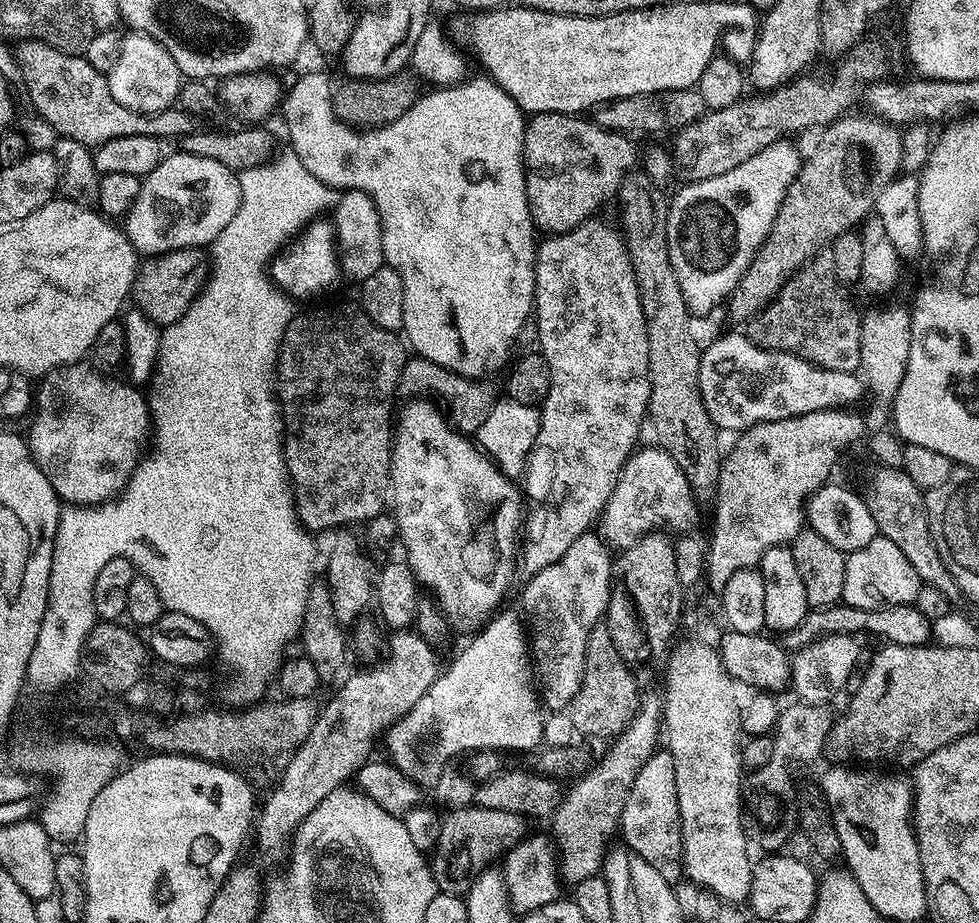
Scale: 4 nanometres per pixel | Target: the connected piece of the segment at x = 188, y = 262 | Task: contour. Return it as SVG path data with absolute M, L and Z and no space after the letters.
M179 248L148 256L139 265L131 299L143 316L157 326L178 322L190 310L210 277L210 256L204 248Z

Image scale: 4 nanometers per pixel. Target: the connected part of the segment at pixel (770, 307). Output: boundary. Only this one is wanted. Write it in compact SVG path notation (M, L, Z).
M804 266L785 279L776 296L752 317L747 335L759 348L789 352L826 370L855 373L861 367L861 313L856 313L831 271L819 272L812 267Z

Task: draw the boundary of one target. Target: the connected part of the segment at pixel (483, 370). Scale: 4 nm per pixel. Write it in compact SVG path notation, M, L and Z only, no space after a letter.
M308 72L305 76L300 76L292 84L292 89L287 89L286 95L282 100L282 110L284 108L284 124L288 127L288 140L291 151L295 152L297 158L302 162L302 166L306 166L306 170L310 170L310 174L314 174L314 178L318 178L324 184L333 190L347 190L349 188L357 188L366 193L375 202L376 208L380 214L380 225L382 226L382 250L387 267L398 270L398 278L402 278L402 290L404 291L404 326L403 335L406 337L407 343L410 345L411 351L415 355L426 358L430 362L434 362L438 366L442 366L446 370L456 372L459 376L469 378L484 378L480 376L492 376L496 371L507 369L510 364L508 355L512 352L512 347L516 344L516 339L520 336L520 331L524 328L524 323L529 323L530 317L534 312L534 301L536 299L536 249L538 247L537 237L532 237L534 233L534 225L532 223L532 212L528 208L528 195L526 194L526 178L524 177L524 130L526 127L525 113L512 101L512 96L506 94L506 90L502 90L502 86L496 84L496 81L487 75L465 78L460 83L452 87L437 87L432 90L429 96L421 95L411 106L410 110L406 110L406 114L402 114L402 118L398 118L393 124L384 124L380 128L371 128L369 130L355 130L351 125L341 123L336 116L336 111L332 109L332 97L330 88L324 85L324 76L320 72Z

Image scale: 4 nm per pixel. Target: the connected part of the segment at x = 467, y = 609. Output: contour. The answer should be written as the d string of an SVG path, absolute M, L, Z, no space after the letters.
M424 398L413 399L411 403L409 403L412 405L410 405L409 408L405 410L401 418L399 415L398 425L395 427L395 430L394 430L394 445L392 447L392 479L390 481L390 508L393 508L393 510L396 511L396 512L392 511L392 512L394 513L394 519L397 526L398 536L399 536L399 539L400 538L404 539L404 548L406 551L408 551L408 556L406 555L406 563L409 564L410 567L412 568L412 572L413 574L416 575L417 581L419 581L419 583L423 585L425 589L430 588L428 590L434 595L434 599L436 603L439 604L441 608L443 608L444 615L449 618L455 618L455 616L480 616L483 614L484 611L487 610L487 608L492 607L503 596L504 591L506 591L508 588L508 583L510 583L512 580L512 564L514 568L514 561L517 559L517 556L518 556L518 529L521 527L521 524L522 524L522 508L520 512L520 500L522 504L522 492L521 492L521 489L517 487L517 485L516 485L516 488L514 485L512 485L515 483L513 483L513 481L509 479L509 477L503 476L503 474L500 473L499 468L497 468L496 465L493 464L488 459L487 455L485 455L485 453L481 451L481 449L477 447L477 445L473 443L473 441L469 439L467 435L461 434L453 430L450 427L449 421L445 419L443 415L441 415L442 417L440 417L439 414L436 413L435 406L427 403L432 403L432 402L429 402L427 399L424 399Z

